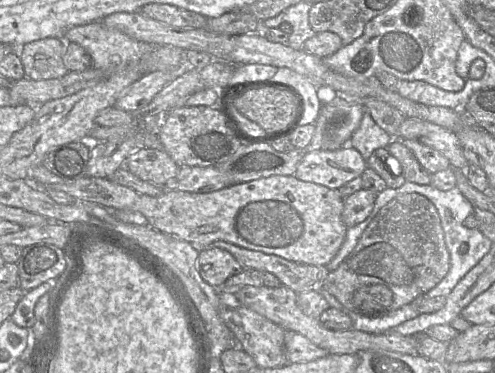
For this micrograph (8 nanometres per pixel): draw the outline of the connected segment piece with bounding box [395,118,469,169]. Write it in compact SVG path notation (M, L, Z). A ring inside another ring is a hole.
M405 118L397 139L411 139L427 145L444 155L453 169L466 169L469 165L455 132L418 118Z

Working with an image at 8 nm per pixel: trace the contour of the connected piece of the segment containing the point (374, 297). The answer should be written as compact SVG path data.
M402 193L378 211L350 254L335 270L329 271L323 288L348 311L369 318L382 318L423 296L446 276L449 268L450 255L436 207L425 196Z

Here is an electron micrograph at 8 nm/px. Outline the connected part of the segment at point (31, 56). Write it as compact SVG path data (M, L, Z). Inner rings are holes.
M44 38L22 45L18 53L25 77L47 80L66 75L69 71L63 62L65 43L63 38Z

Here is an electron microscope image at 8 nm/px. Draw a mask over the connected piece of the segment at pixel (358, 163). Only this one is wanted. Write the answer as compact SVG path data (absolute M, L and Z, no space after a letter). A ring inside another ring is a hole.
M347 144L337 150L315 150L306 153L294 176L301 181L338 189L360 177L366 168L366 161L360 152Z

